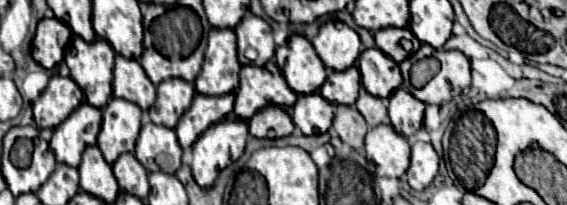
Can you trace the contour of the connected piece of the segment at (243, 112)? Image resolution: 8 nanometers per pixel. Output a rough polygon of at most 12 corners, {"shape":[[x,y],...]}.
{"shape":[[273,61],[241,67],[235,117],[293,107],[289,89]]}

